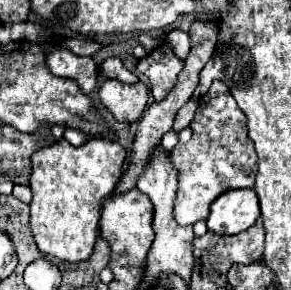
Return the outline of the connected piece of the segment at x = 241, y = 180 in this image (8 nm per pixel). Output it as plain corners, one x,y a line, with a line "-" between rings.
222,81
214,83
214,87
198,99
196,117
190,127
194,131
192,139
188,143
178,143
170,153
170,159
180,173
178,197
174,203
174,219
180,225
192,225
206,219
212,201
218,195
230,189
254,187
256,177
256,151
246,133
246,115

